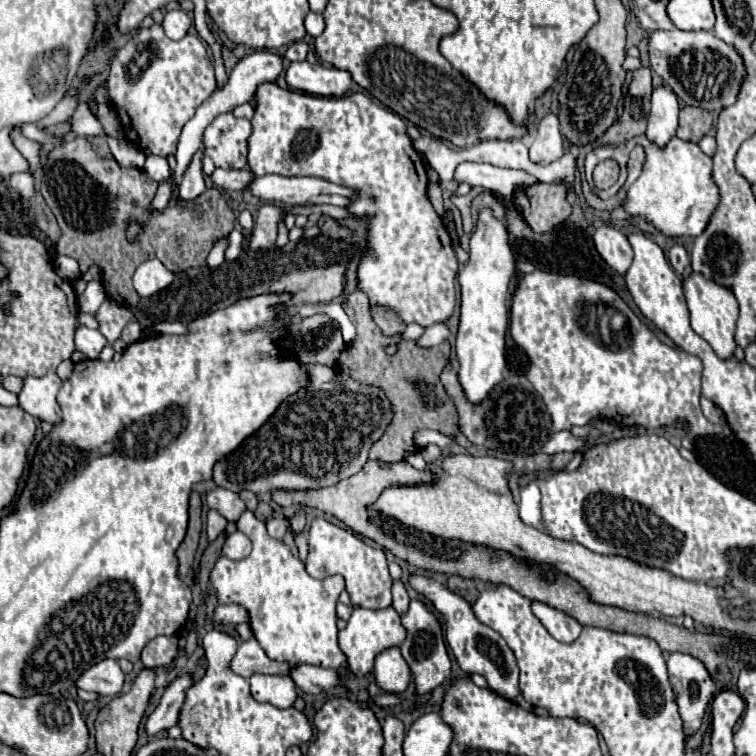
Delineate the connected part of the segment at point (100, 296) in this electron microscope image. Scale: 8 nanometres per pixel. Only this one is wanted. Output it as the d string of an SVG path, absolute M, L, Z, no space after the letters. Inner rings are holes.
M88 282L86 290L78 296L78 308L80 312L88 312L94 316L94 312L100 308L102 300L106 298L106 292L100 282Z

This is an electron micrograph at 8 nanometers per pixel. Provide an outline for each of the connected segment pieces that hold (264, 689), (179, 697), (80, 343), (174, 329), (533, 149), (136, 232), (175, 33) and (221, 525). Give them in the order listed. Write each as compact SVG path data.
M250 676L250 690L258 692L258 702L278 702L278 708L290 708L296 700L296 686L288 676Z
M178 676L164 692L160 704L156 706L156 710L148 716L146 720L146 734L148 738L152 738L154 734L172 728L178 722L178 712L184 700L184 692L186 688L190 688L192 680L190 676Z
M78 326L76 328L76 336L74 336L74 344L76 344L76 350L80 350L84 356L88 356L90 360L96 360L98 354L108 344L108 340L98 330L90 330L86 326Z
M162 322L162 324L156 324L152 330L160 334L188 334L188 326L182 322Z
M548 114L538 124L536 140L530 146L530 160L536 164L552 164L564 154L562 134L556 114Z
M136 220L126 222L126 238L128 238L128 242L136 242L142 232L144 232L144 224L140 224Z
M170 10L164 16L164 22L162 22L162 28L164 28L166 36L172 38L172 40L184 38L188 34L190 26L192 26L192 18L184 10Z
M208 510L208 520L206 520L208 540L210 540L210 542L216 540L216 536L218 536L220 532L224 532L226 524L228 524L228 520L226 520L220 512L216 512L216 510Z

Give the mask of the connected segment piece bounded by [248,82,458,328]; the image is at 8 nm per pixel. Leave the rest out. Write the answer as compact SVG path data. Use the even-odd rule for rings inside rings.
M266 82L260 84L256 96L258 106L252 118L254 130L248 140L250 170L256 176L316 176L356 190L356 198L346 208L350 214L368 224L366 248L362 250L362 258L356 268L358 290L368 296L372 306L384 306L386 310L396 312L406 324L416 322L422 328L428 328L432 324L446 322L452 316L456 302L454 280L458 274L458 258L442 218L428 200L426 168L422 164L422 156L414 150L412 140L406 134L404 120L398 114L378 106L362 92L336 100L284 90Z

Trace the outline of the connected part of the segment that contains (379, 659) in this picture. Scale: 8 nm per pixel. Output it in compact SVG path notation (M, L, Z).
M396 646L386 648L376 656L372 674L384 692L404 692L410 684L410 668Z

